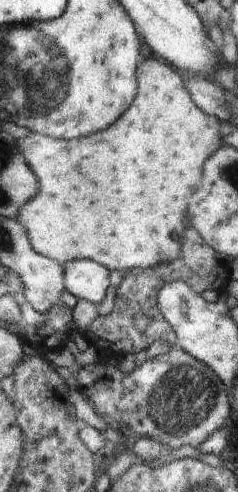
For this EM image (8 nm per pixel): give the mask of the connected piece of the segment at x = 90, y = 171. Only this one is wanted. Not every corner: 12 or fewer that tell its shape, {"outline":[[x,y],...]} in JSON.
{"outline":[[170,64],[106,131],[32,133],[40,255],[109,272],[180,257],[222,146]]}

